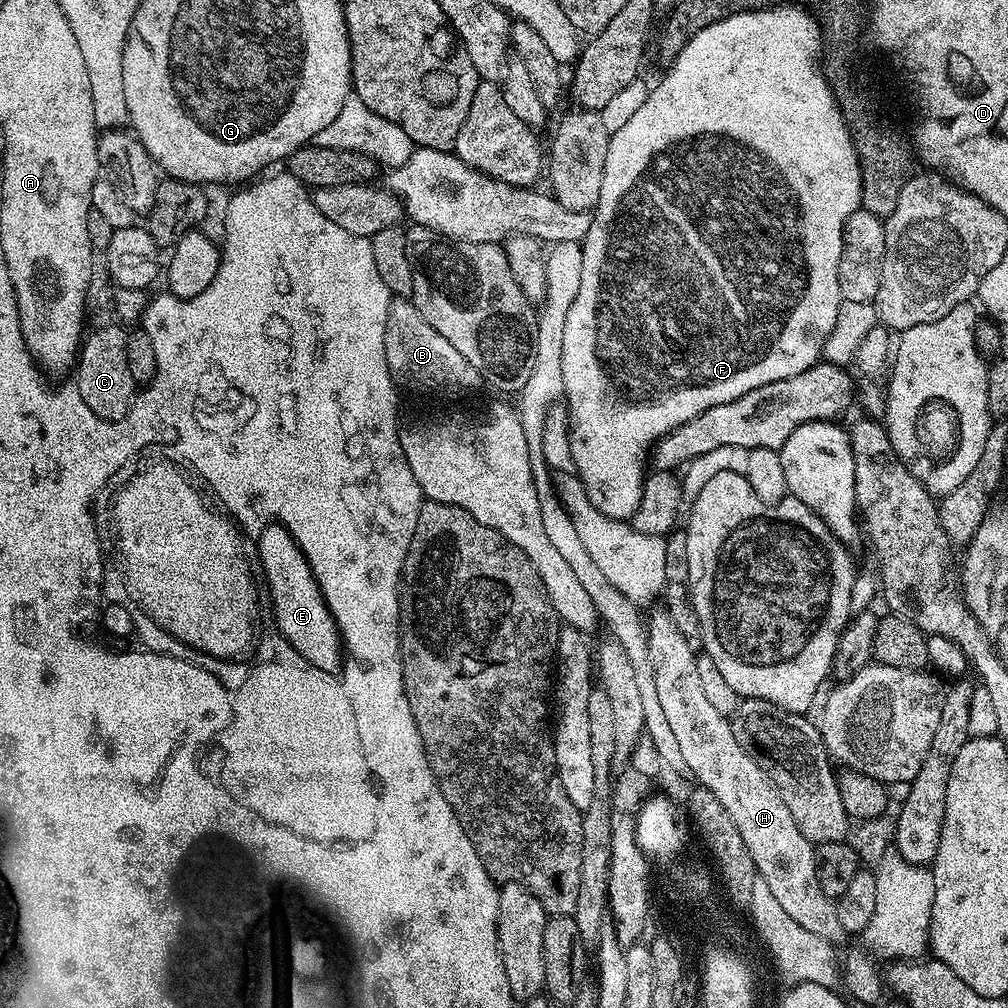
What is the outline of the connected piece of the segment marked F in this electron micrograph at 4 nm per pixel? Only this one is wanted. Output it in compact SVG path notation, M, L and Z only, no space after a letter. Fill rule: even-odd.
M777 2L773 8L758 8L751 12L733 12L723 16L721 20L712 20L706 27L689 35L683 41L682 47L684 49L677 54L672 69L661 78L657 88L653 87L649 91L646 102L642 102L642 106L634 114L634 118L630 118L630 122L626 122L626 126L622 126L622 130L609 135L608 149L606 150L606 170L602 174L602 194L592 212L590 230L584 235L582 241L584 245L582 250L582 282L578 286L574 306L570 306L570 310L566 314L566 326L562 330L562 382L564 383L563 399L568 400L568 412L572 415L569 440L570 450L573 452L575 473L580 477L590 502L594 502L594 506L598 506L598 510L602 510L602 514L609 516L611 520L631 521L632 515L638 510L638 506L642 502L642 492L646 479L644 460L646 464L646 457L656 441L662 439L667 432L672 432L678 426L690 422L698 414L710 410L710 406L725 404L734 398L742 398L742 394L766 386L770 382L778 382L782 378L794 378L794 374L802 374L823 357L824 343L830 337L831 331L834 330L842 299L838 270L840 269L840 259L844 253L844 230L850 214L854 214L862 207L860 203L862 174L860 173L858 156L854 150L854 142L848 133L844 115L840 113L840 105L837 104L832 93L832 85L827 75L822 71L821 61L820 64L816 61L816 55L819 52L821 55L822 52L820 22L807 8L799 3L796 4Z

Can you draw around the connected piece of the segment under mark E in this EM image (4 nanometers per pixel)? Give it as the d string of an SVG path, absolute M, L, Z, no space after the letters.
M266 520L252 536L244 536L244 554L258 556L258 568L266 580L266 590L273 591L272 608L276 625L283 637L288 639L298 656L324 673L335 675L344 659L343 639L330 614L324 596L312 577L310 566L294 538L284 531L276 520Z

